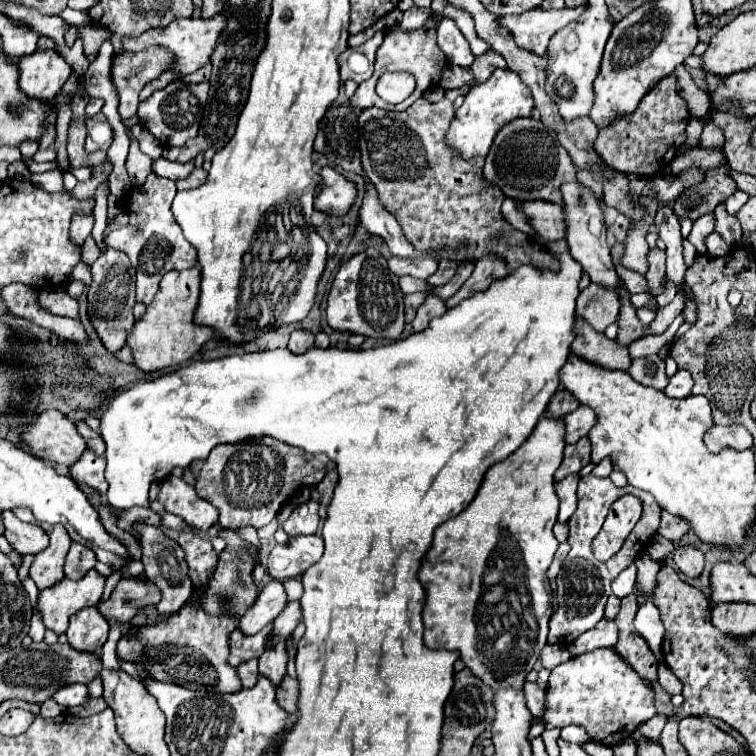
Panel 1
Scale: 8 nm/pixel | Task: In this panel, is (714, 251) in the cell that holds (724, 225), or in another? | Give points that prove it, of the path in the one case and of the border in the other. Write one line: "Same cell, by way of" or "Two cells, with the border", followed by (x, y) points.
Two cells, with the border (714, 232), (717, 233), (717, 235), (721, 237), (721, 239), (724, 239), (725, 243), (727, 243), (727, 245), (731, 247)

